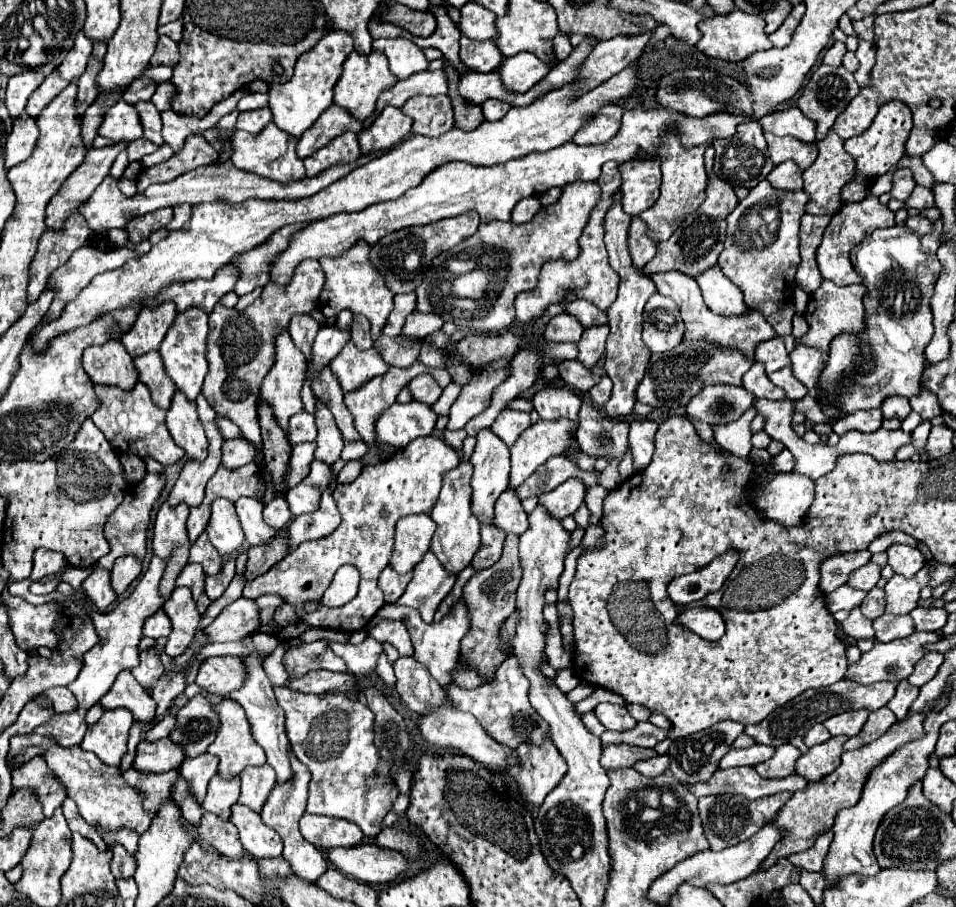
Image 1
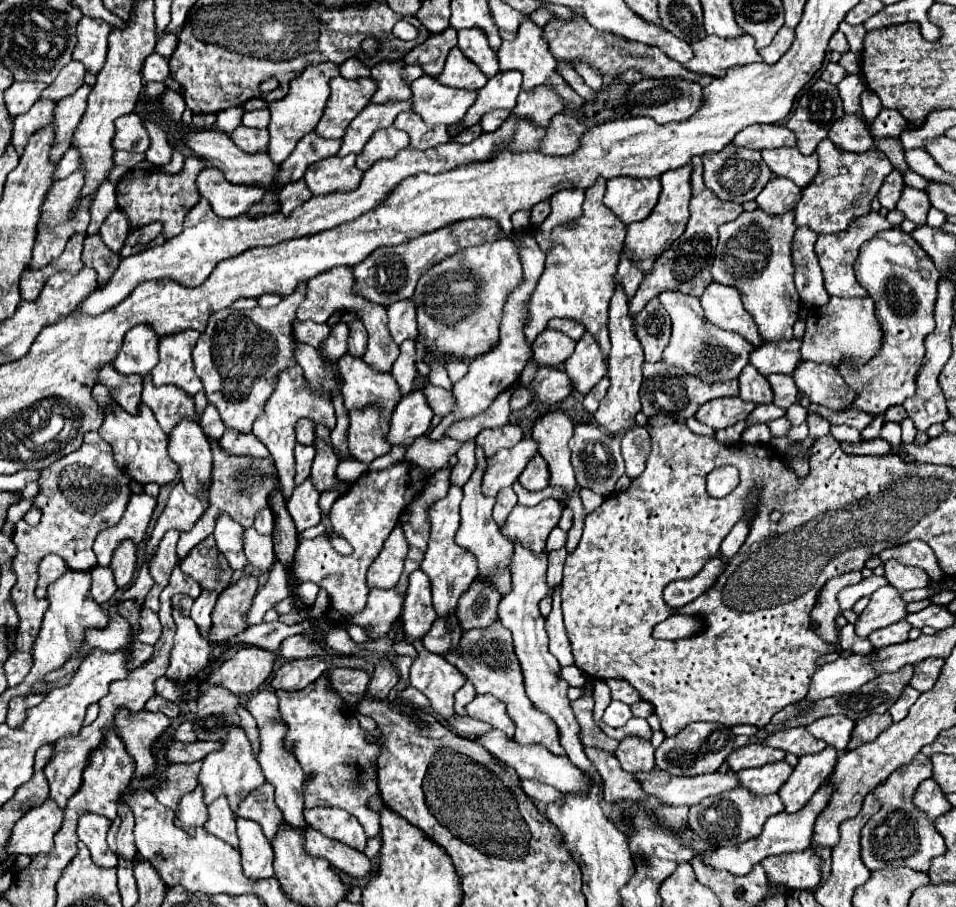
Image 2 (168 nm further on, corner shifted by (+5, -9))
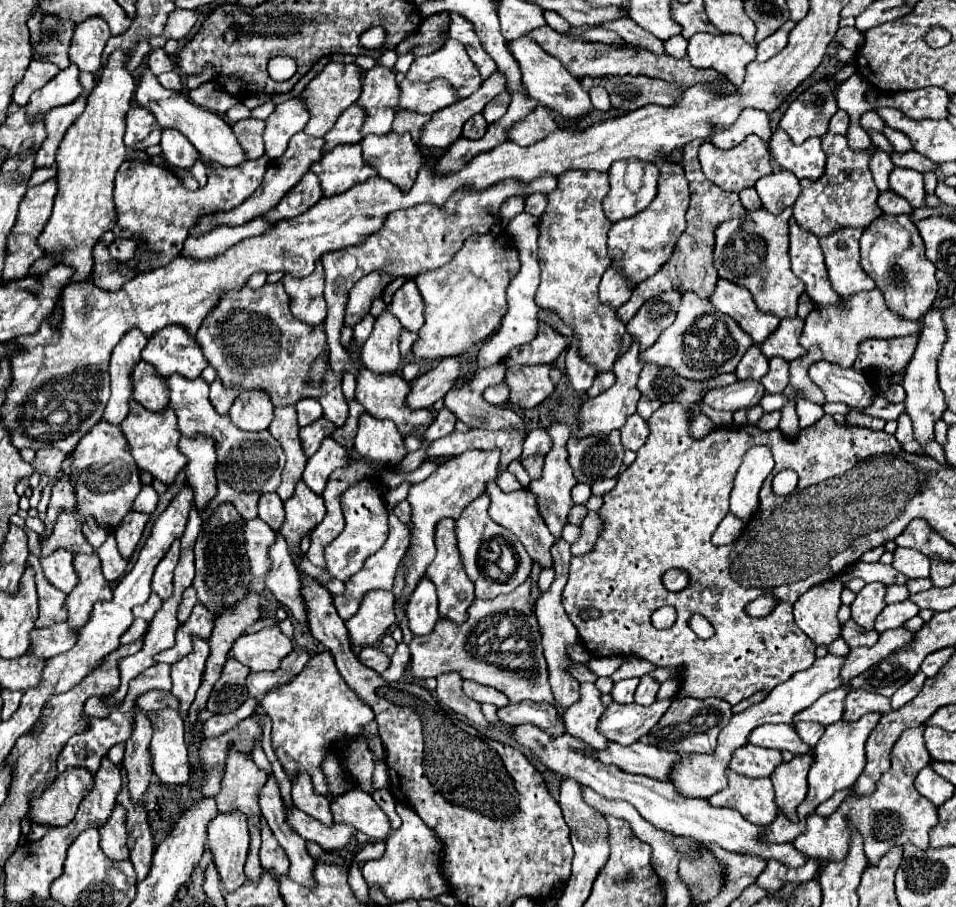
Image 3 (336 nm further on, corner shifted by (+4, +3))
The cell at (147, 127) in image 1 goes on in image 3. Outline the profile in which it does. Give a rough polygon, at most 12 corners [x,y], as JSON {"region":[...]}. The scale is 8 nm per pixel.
{"region":[[163,130],[163,158],[175,168],[191,170],[197,150],[177,130]]}

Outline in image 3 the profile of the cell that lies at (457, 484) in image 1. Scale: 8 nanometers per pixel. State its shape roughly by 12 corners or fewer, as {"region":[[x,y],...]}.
{"region":[[455,520],[437,524],[427,578],[439,614],[467,620],[475,588],[459,562]]}

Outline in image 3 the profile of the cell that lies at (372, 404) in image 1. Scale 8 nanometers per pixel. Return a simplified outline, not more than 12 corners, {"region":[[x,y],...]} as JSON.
{"region":[[361,416],[353,444],[371,464],[397,468],[407,456],[389,420]]}

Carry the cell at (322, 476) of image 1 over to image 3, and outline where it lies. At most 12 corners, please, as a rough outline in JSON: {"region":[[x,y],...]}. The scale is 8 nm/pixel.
{"region":[[299,482],[285,502],[279,534],[293,560],[311,578],[330,578],[313,566],[299,548],[325,516],[323,498]]}

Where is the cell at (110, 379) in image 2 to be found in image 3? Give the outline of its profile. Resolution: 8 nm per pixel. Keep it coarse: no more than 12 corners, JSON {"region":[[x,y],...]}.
{"region":[[143,360],[133,372],[133,398],[151,412],[169,404],[165,378]]}

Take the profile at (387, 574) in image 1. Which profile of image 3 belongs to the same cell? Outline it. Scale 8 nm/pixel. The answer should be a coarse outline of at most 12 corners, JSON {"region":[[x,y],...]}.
{"region":[[365,594],[345,622],[353,646],[375,644],[395,624],[395,596]]}

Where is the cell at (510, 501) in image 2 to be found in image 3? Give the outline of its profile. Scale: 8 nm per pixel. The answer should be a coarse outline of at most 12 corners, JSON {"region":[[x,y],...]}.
{"region":[[511,472],[497,478],[497,486],[505,492],[523,490]]}

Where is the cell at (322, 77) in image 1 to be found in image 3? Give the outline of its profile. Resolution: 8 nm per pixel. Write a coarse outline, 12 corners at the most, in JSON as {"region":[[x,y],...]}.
{"region":[[301,98],[277,104],[265,120],[265,154],[285,152],[289,138],[301,132],[309,112]]}

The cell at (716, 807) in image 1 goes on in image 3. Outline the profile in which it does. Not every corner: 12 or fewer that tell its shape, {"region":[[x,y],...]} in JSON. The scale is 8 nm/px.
{"region":[[727,770],[729,786],[709,798],[733,806],[753,824],[777,816],[769,778]]}

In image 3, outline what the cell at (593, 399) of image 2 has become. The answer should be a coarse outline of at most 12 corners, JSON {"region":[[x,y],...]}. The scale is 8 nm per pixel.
{"region":[[613,372],[597,374],[587,396],[597,396],[615,384]]}

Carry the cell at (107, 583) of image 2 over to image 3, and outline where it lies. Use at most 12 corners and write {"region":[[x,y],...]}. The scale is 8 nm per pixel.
{"region":[[113,530],[97,548],[103,574],[115,582],[129,560],[119,554]]}

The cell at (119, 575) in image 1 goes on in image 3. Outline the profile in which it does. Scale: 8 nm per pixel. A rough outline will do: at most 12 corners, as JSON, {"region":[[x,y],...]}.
{"region":[[129,512],[117,526],[117,546],[125,558],[141,540],[149,514]]}

